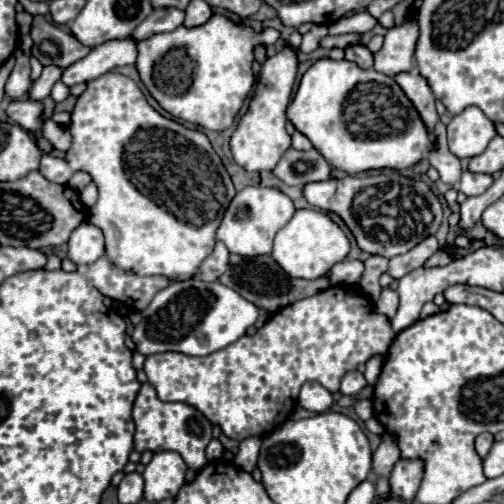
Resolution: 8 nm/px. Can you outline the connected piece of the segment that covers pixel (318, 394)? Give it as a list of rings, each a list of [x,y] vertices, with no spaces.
[[[317,382],[303,384],[299,392],[299,406],[303,406],[309,412],[325,412],[333,404],[333,396],[327,388],[323,388]]]

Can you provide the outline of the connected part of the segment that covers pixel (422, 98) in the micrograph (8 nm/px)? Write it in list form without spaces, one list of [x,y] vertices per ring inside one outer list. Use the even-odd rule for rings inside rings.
[[[401,72],[399,76],[395,76],[395,82],[403,88],[407,98],[415,104],[425,126],[429,130],[433,130],[439,116],[435,112],[435,96],[433,96],[427,80],[423,76],[417,76],[417,74],[411,74],[411,72]]]

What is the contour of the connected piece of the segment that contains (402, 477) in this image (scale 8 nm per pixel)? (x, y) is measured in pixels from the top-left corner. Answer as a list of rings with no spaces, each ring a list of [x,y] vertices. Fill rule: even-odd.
[[[423,459],[397,460],[397,464],[389,476],[391,492],[395,498],[411,502],[417,496],[417,490],[424,474],[421,460]]]

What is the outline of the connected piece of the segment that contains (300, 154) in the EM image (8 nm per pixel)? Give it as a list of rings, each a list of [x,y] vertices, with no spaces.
[[[289,148],[273,170],[273,174],[289,186],[303,186],[309,182],[329,180],[331,172],[333,172],[331,164],[315,148],[311,150]]]

